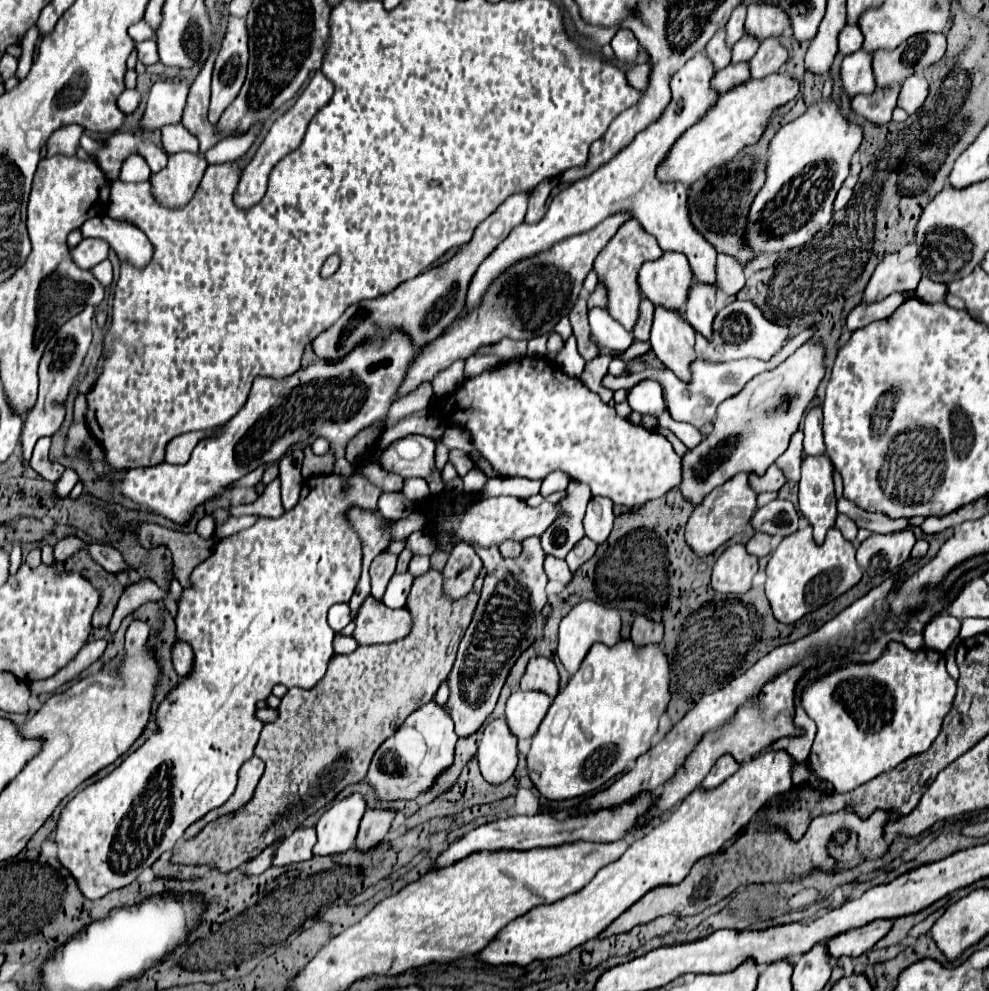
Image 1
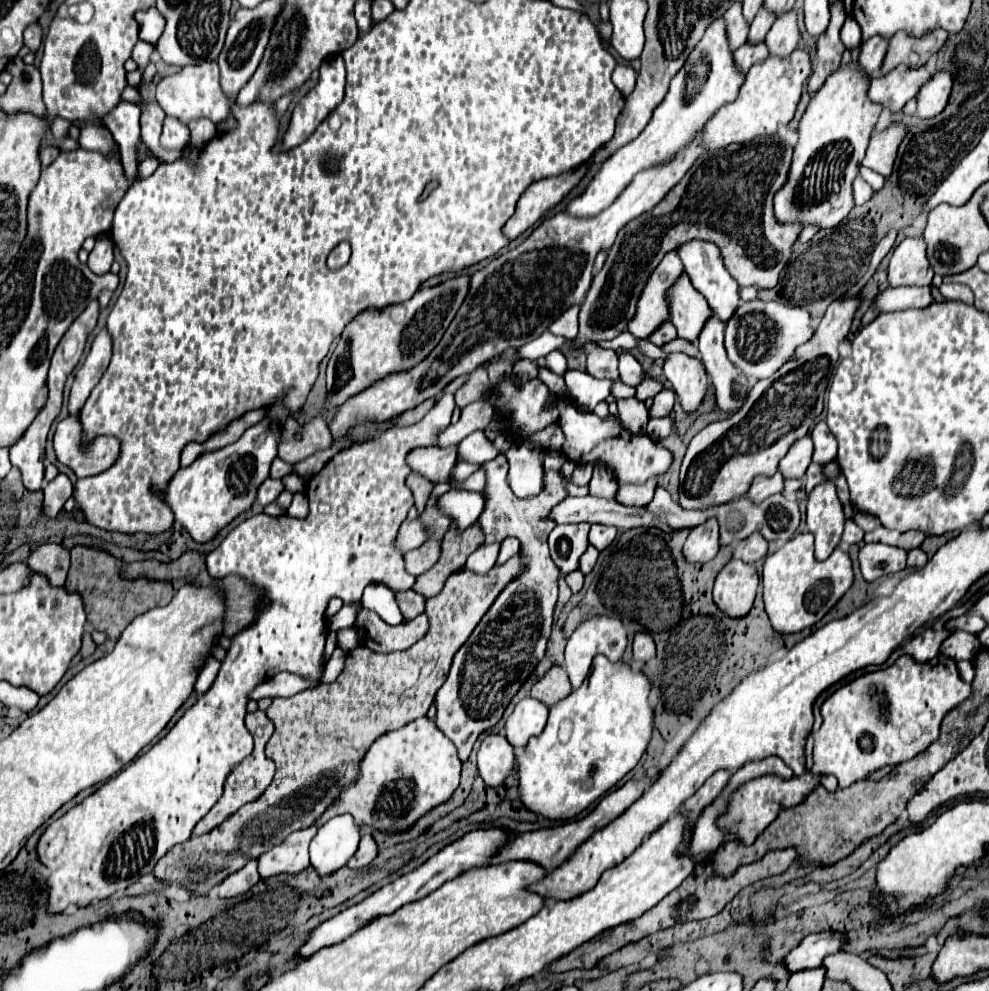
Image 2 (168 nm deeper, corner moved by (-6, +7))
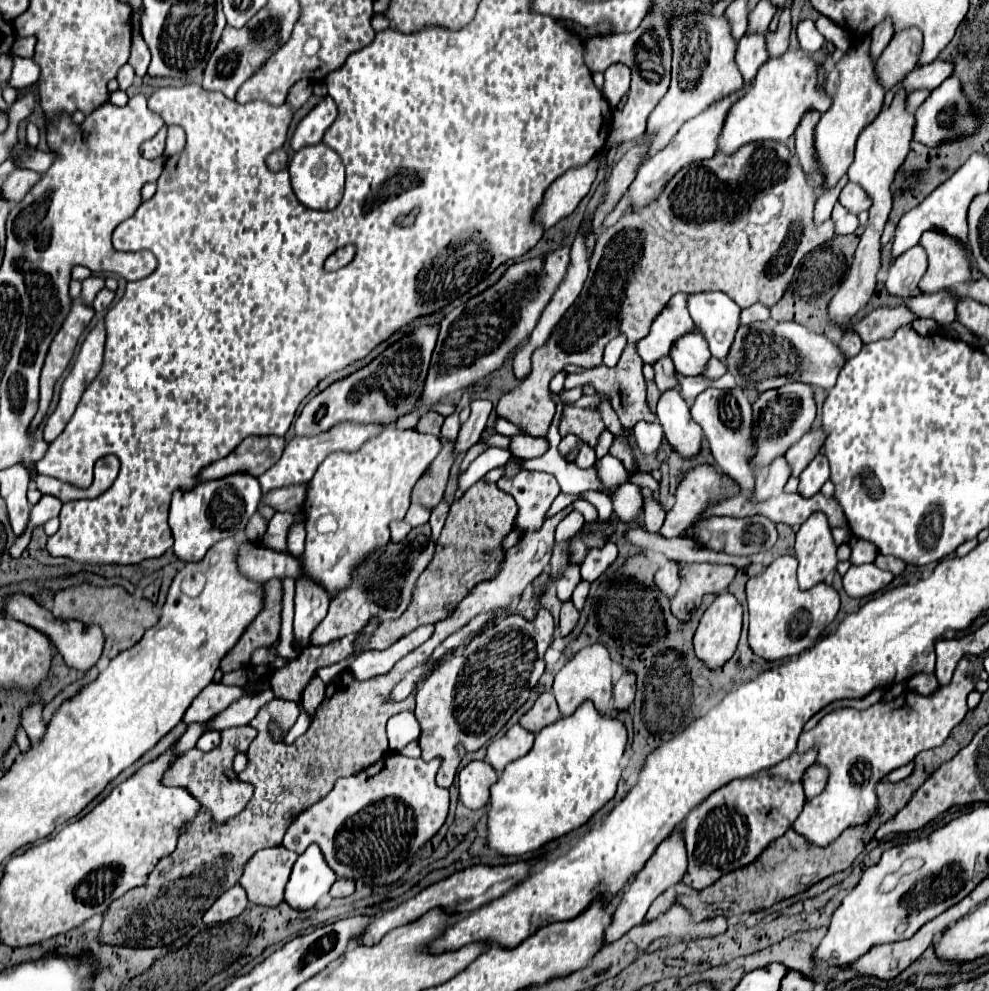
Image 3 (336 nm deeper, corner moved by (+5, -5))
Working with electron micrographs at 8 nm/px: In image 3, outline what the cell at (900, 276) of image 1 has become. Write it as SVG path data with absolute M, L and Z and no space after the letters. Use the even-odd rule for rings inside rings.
M920 245L908 249L906 253L902 253L888 271L888 281L886 281L886 289L890 295L898 295L898 297L908 297L910 293L916 291L918 281L922 279L926 271L926 253Z

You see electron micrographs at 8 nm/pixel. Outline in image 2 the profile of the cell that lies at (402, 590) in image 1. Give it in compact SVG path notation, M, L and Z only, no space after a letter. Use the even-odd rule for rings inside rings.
M443 395L419 423L409 427L391 427L373 441L339 451L317 475L309 479L309 515L305 519L291 515L273 517L267 513L253 515L233 527L221 545L207 555L207 571L211 577L239 575L243 581L263 591L257 601L255 619L231 637L231 647L221 661L221 669L213 685L209 691L199 695L197 703L183 713L171 731L147 753L137 757L121 773L111 777L95 793L87 795L79 805L69 809L45 829L39 839L37 853L39 859L51 869L47 881L51 913L59 913L71 903L85 907L93 901L107 899L117 891L125 891L141 875L153 871L155 863L173 845L189 839L197 821L203 819L221 799L231 771L253 751L253 737L245 727L249 693L259 683L281 671L299 675L305 681L321 681L325 671L323 657L327 639L325 609L333 597L361 601L363 589L369 583L385 583L397 593L413 587L417 577L405 571L403 555L393 545L399 525L413 507L413 495L405 487L405 477L411 473L405 455L417 445L435 445L435 433L451 423L453 409L453 395Z

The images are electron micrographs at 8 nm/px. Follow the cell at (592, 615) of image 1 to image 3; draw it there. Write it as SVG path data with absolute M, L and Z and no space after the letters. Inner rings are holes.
M590 645L578 651L572 661L568 661L556 675L552 693L556 697L556 703L560 707L560 713L564 717L572 715L584 701L592 701L600 715L608 713L608 703L612 697L612 659L604 645Z

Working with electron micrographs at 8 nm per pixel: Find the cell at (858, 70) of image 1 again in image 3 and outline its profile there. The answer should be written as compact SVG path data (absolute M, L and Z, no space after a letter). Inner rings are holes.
M886 17L880 25L876 25L872 29L872 47L870 47L870 53L872 53L874 59L880 57L880 53L884 51L884 47L890 43L892 35L894 35L894 25L892 25L890 17Z

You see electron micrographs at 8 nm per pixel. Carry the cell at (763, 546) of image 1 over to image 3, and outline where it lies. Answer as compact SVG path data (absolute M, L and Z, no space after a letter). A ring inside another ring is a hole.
M680 565L680 589L672 597L670 613L678 621L688 621L692 611L700 607L702 597L708 593L726 591L734 579L736 569L724 565Z

